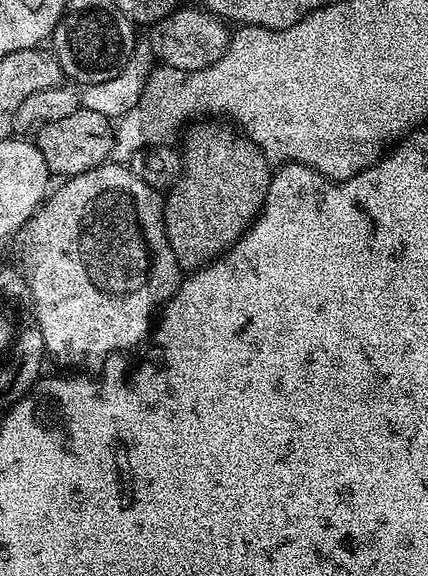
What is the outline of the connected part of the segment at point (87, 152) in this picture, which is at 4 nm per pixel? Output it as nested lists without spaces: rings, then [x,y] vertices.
[[[84,107],[74,110],[74,114],[66,114],[66,118],[58,118],[58,122],[43,124],[36,132],[34,143],[42,154],[49,173],[60,175],[60,178],[77,176],[109,159],[112,148],[115,146],[113,121],[107,116],[95,113],[94,110]]]

